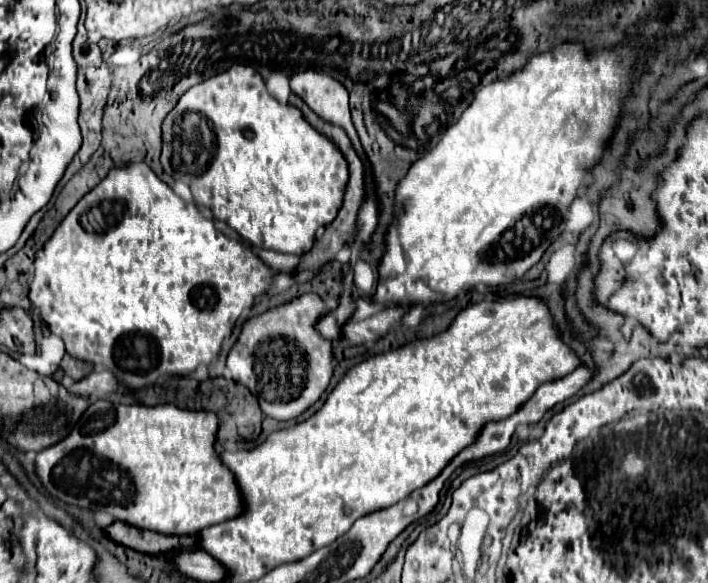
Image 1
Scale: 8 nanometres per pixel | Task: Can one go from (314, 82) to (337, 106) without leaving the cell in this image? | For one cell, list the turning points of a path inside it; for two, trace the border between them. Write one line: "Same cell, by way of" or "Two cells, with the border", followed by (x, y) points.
Same cell, by way of (324, 99)

